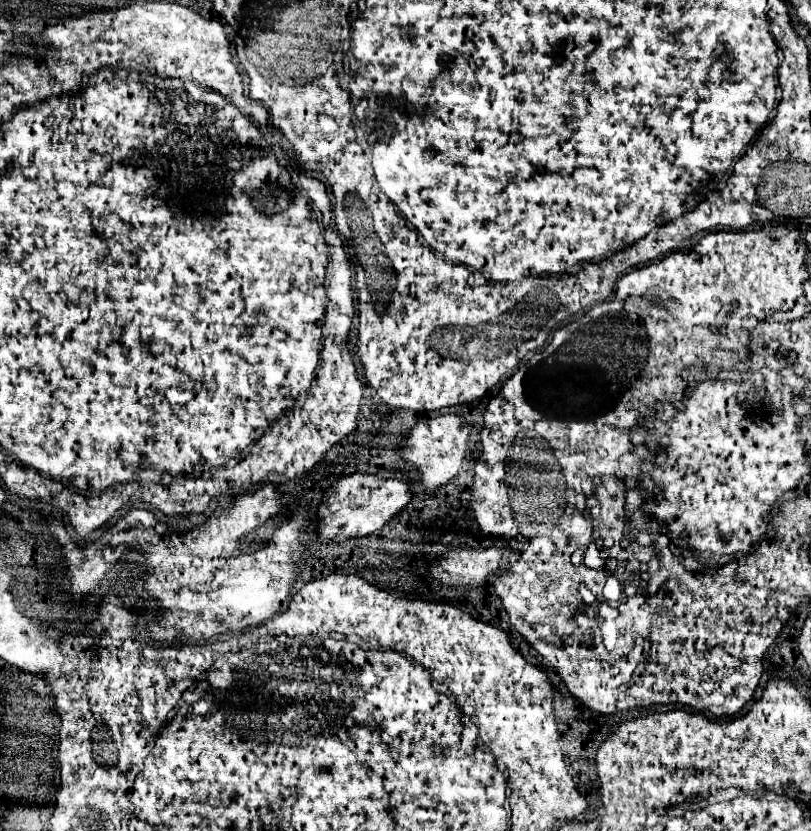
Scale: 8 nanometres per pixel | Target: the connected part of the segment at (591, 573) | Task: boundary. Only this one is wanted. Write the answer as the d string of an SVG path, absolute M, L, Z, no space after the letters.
M583 563L574 565L573 568L577 568L581 572L581 582L577 580L577 584L589 584L589 582L599 582L599 584L593 584L593 591L602 591L602 588L606 582L606 574L597 570L586 567Z

